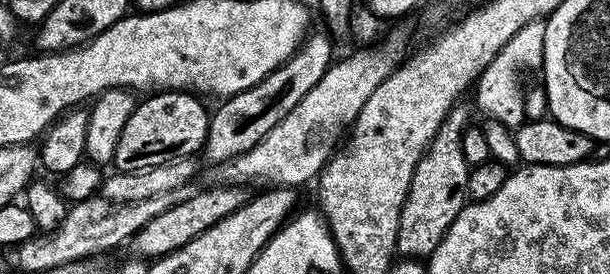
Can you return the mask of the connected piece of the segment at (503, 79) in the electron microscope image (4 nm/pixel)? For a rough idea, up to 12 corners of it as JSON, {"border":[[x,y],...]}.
{"border":[[544,21],[528,23],[492,60],[473,94],[488,119],[526,120],[521,72],[541,68]]}

